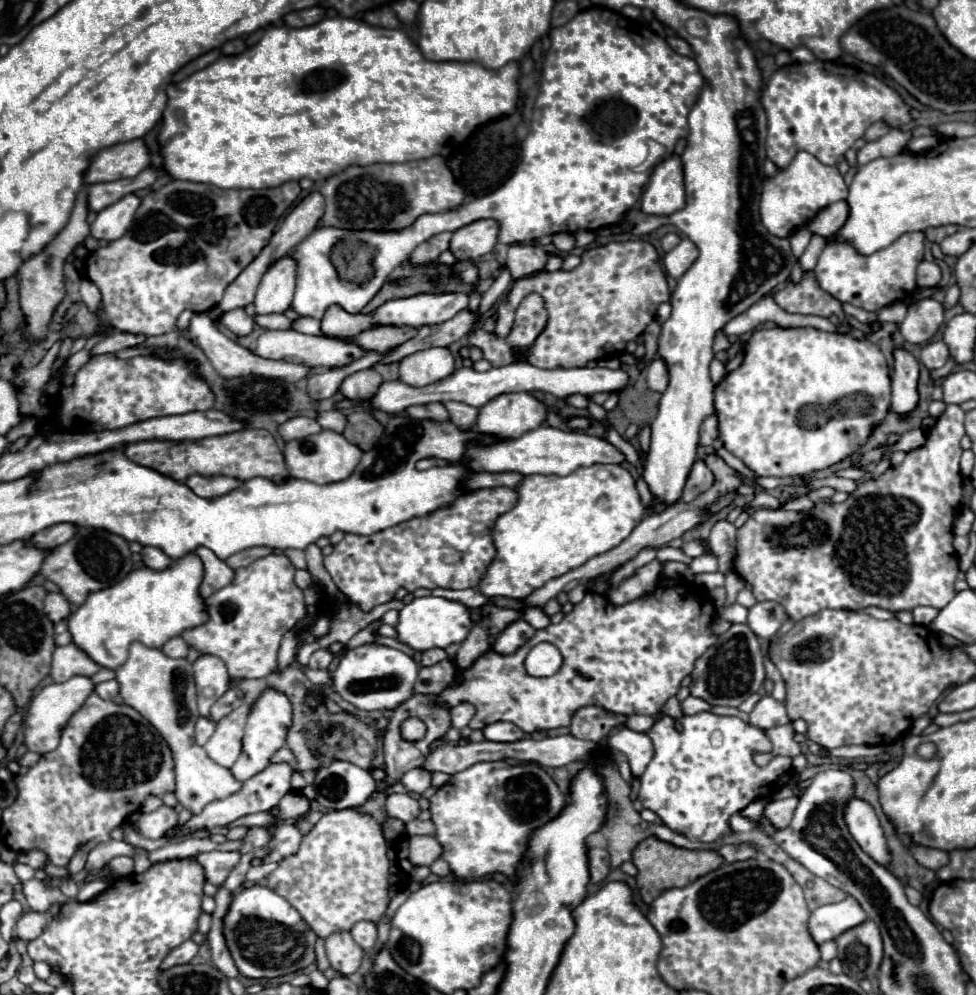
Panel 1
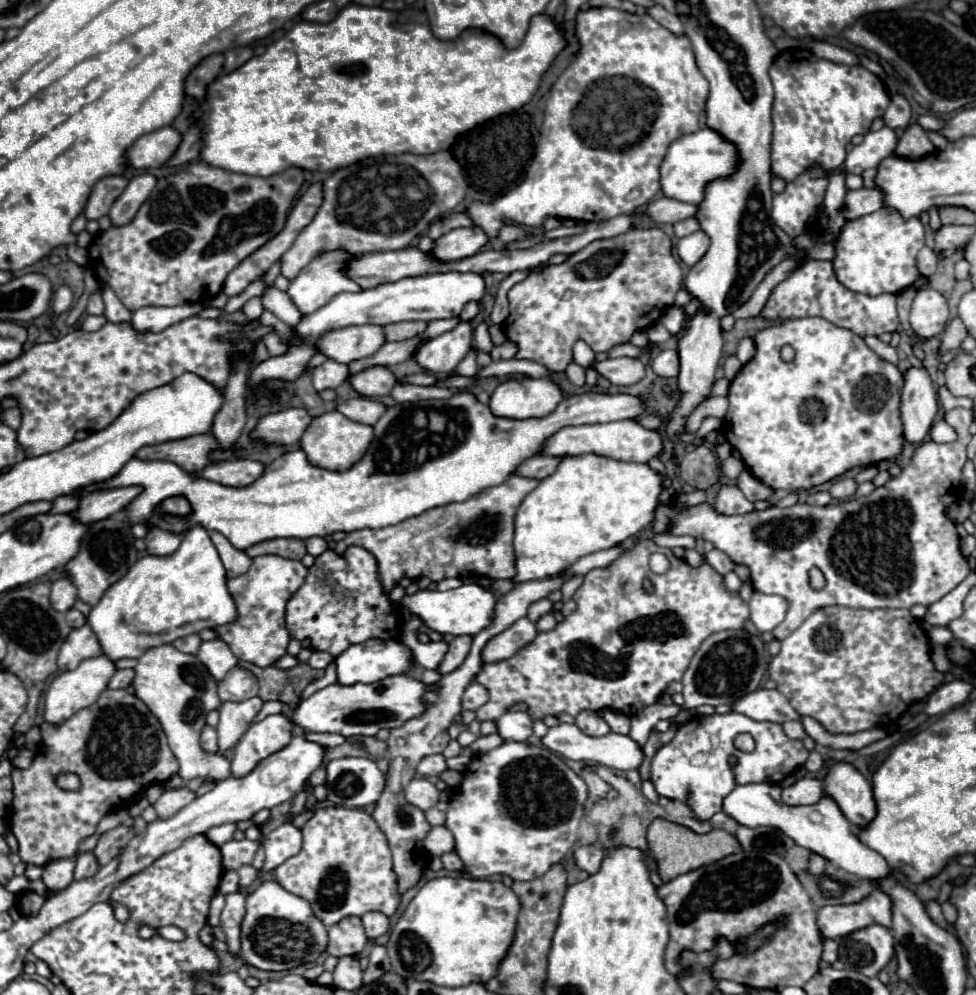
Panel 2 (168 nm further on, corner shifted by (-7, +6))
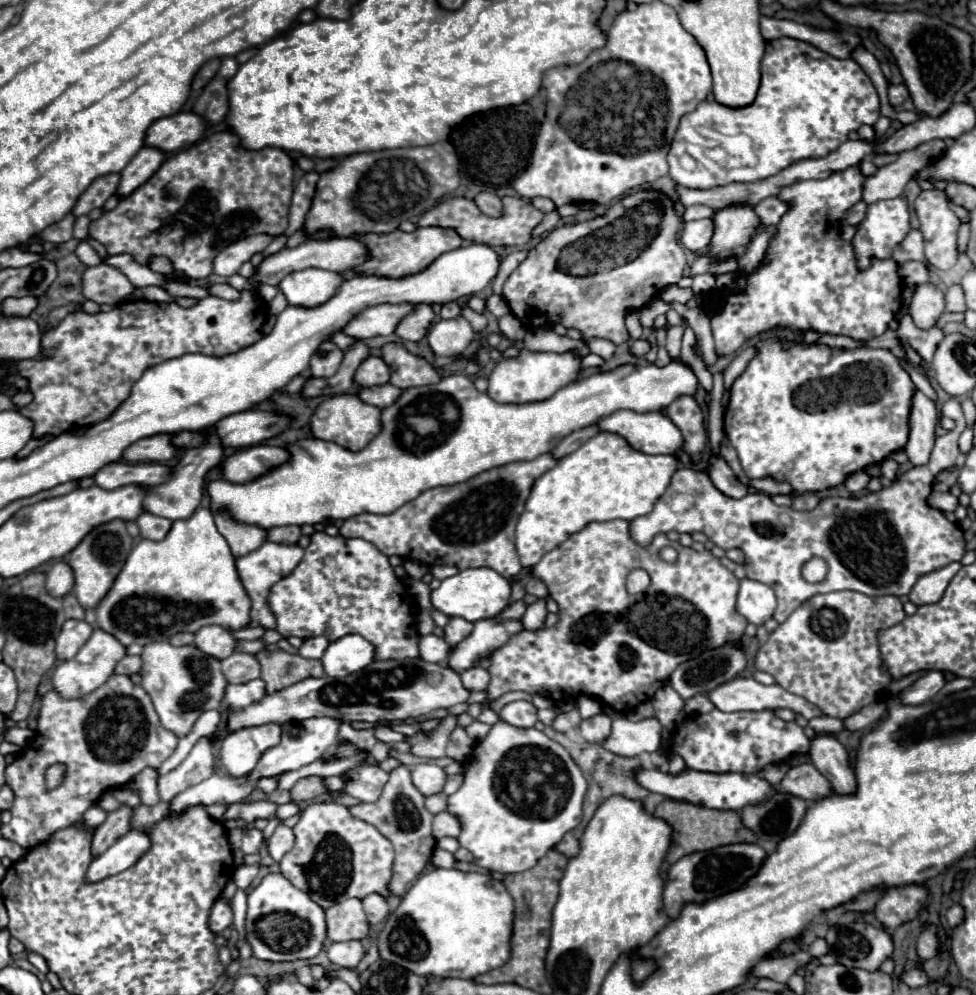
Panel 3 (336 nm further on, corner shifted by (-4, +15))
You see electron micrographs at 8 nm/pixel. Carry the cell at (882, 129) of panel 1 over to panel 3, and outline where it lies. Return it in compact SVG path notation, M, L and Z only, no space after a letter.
M890 85L888 87L888 99L890 99L892 107L900 107L906 97L908 97L908 89L904 85Z

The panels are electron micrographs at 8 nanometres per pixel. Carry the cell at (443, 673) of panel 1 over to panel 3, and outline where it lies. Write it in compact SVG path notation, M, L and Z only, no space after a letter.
M450 617L448 625L444 627L444 639L450 645L450 653L454 651L454 647L460 641L464 641L472 633L472 629L474 629L474 625L470 621L464 621L462 617Z

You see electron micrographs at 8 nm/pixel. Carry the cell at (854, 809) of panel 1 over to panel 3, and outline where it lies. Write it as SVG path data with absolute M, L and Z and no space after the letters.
M816 735L810 745L810 757L816 769L830 781L836 795L852 795L856 791L856 775L850 767L848 753L832 735Z

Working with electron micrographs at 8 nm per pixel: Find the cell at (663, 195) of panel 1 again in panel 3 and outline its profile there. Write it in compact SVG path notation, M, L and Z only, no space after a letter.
M774 39L766 43L766 53L762 57L760 91L756 101L748 109L728 109L724 105L716 105L716 101L702 101L696 111L680 119L678 131L668 151L670 177L674 179L674 183L690 189L712 189L716 185L728 185L734 181L764 181L796 161L826 157L848 139L850 131L856 131L860 125L874 125L878 117L880 99L876 87L856 61L836 59L820 51L818 47L798 39Z

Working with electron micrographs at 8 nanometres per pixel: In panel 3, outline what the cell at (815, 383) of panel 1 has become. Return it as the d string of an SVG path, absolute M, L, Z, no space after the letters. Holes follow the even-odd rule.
M806 329L802 341L794 343L790 349L782 347L786 339L780 337L758 341L756 355L730 389L730 401L724 413L724 431L750 479L772 477L788 481L800 493L822 491L844 483L850 473L856 473L866 465L884 461L908 441L910 399L916 387L900 367L898 359L886 349L834 349L818 343L818 337L818 331ZM816 379L828 379L832 385L802 387Z

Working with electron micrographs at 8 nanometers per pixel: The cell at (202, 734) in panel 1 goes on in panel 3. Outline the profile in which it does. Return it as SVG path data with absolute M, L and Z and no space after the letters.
M200 737L198 743L192 747L190 755L174 771L158 779L160 799L170 801L172 797L176 797L176 793L182 793L184 789L208 779L214 773L212 763L214 763L212 743L208 741L208 737Z

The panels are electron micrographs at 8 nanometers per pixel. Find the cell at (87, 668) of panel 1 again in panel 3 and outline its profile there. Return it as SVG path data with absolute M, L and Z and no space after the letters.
M68 619L62 625L62 631L56 639L56 655L60 661L72 659L80 647L90 639L94 627L86 621L76 621L76 619Z

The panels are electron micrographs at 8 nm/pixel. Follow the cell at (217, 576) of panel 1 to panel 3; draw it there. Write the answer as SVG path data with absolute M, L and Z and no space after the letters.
M216 513L214 515L214 523L218 533L228 541L232 555L244 557L250 551L258 549L264 541L266 541L266 531L256 527L256 525L244 525L234 521L228 513Z

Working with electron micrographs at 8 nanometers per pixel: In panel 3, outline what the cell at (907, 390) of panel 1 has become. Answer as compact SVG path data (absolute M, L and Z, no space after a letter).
M916 391L912 397L910 409L910 437L904 447L908 459L914 465L924 465L930 457L934 445L934 429L938 421L936 405L922 391Z

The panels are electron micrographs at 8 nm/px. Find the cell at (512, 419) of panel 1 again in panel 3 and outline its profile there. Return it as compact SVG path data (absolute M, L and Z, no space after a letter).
M522 349L516 357L502 359L496 363L488 381L488 395L498 403L536 403L550 399L558 389L572 383L578 375L580 359L572 353L536 353L530 349Z

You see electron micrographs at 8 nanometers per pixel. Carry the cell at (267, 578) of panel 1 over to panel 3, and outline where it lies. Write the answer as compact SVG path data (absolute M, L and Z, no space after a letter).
M262 543L256 551L238 557L236 559L236 569L240 575L240 581L252 601L252 609L250 609L250 627L264 627L264 629L276 629L276 617L268 607L268 595L274 583L278 583L280 579L284 579L288 573L292 573L296 569L296 565L302 561L304 557L304 549L300 545L278 545L278 543Z

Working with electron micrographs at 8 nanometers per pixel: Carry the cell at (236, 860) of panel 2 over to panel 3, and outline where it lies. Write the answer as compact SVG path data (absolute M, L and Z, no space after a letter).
M248 829L246 833L244 833L244 839L242 839L242 851L244 853L258 853L260 849L262 849L262 841L264 841L264 837L262 837L262 831L258 831L258 829Z

